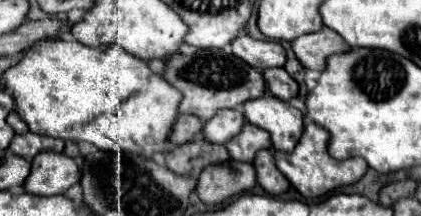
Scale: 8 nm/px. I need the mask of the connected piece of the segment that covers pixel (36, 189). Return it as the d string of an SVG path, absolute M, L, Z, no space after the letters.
M41 152L31 162L31 172L23 184L25 192L35 196L63 194L79 182L79 166L73 158L55 152Z

